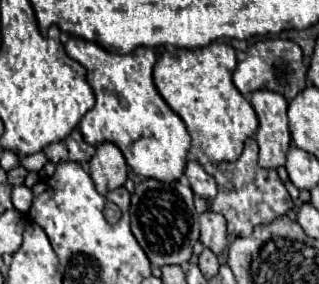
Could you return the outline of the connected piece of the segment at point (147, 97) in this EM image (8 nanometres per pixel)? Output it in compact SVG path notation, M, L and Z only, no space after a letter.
M72 36L66 42L66 54L86 68L86 80L94 90L96 104L80 122L84 140L92 146L114 142L128 166L146 178L174 182L184 174L186 154L190 148L190 134L182 118L158 94L152 70L156 56L150 48L136 48L130 54L110 54L94 42Z

